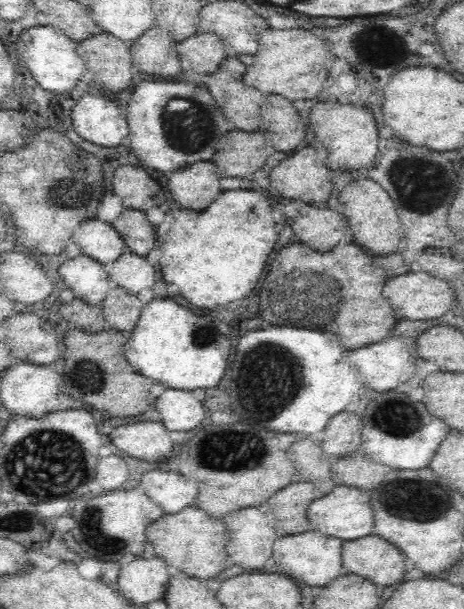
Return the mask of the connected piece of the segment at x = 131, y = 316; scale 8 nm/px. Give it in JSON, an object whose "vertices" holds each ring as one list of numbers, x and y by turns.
{"vertices":[[120,287,112,289,101,305,107,328,114,328,126,334,130,334,135,328,144,306,135,294,130,294]]}

